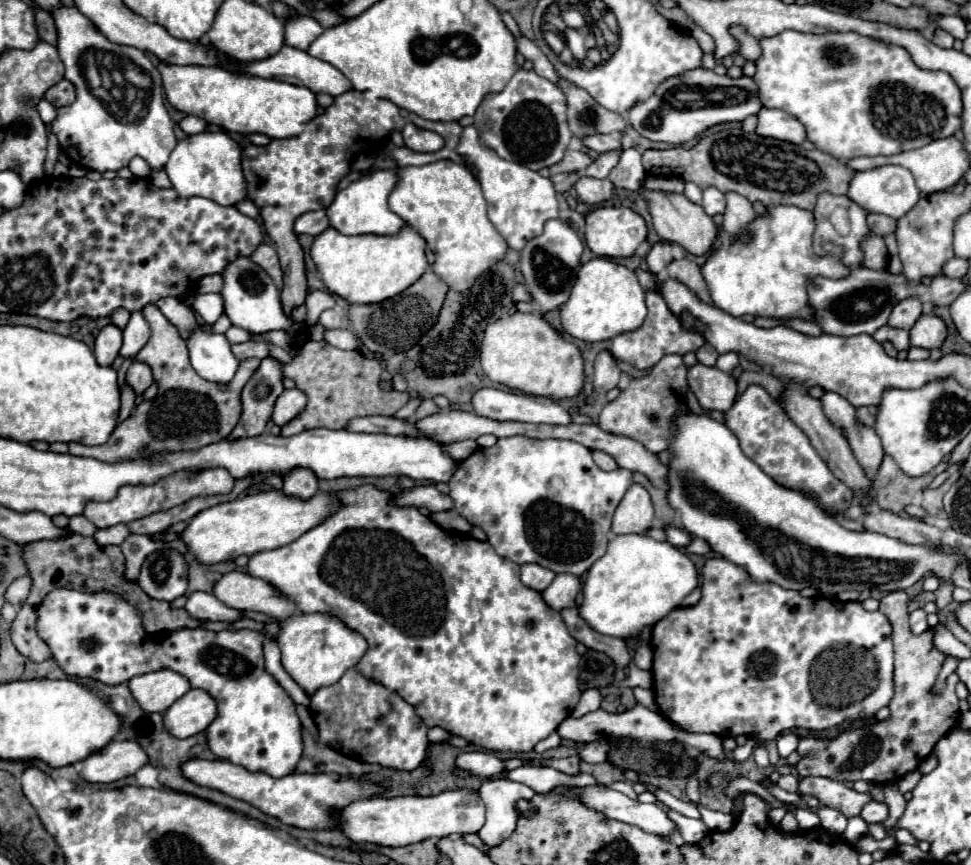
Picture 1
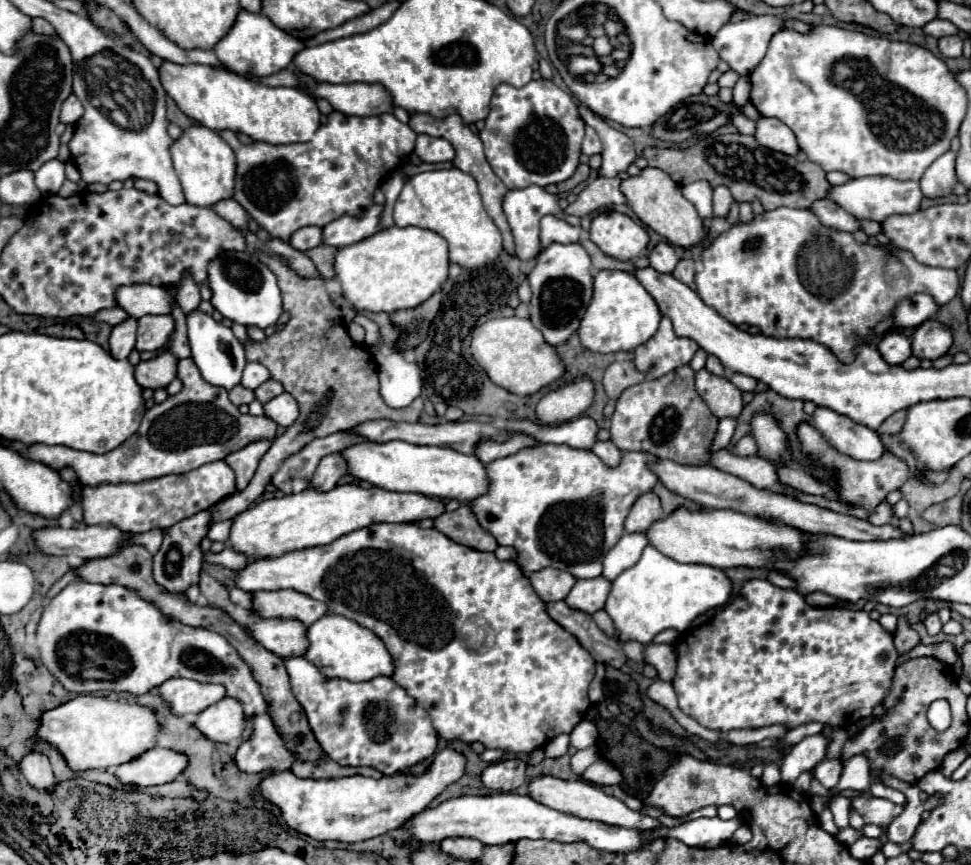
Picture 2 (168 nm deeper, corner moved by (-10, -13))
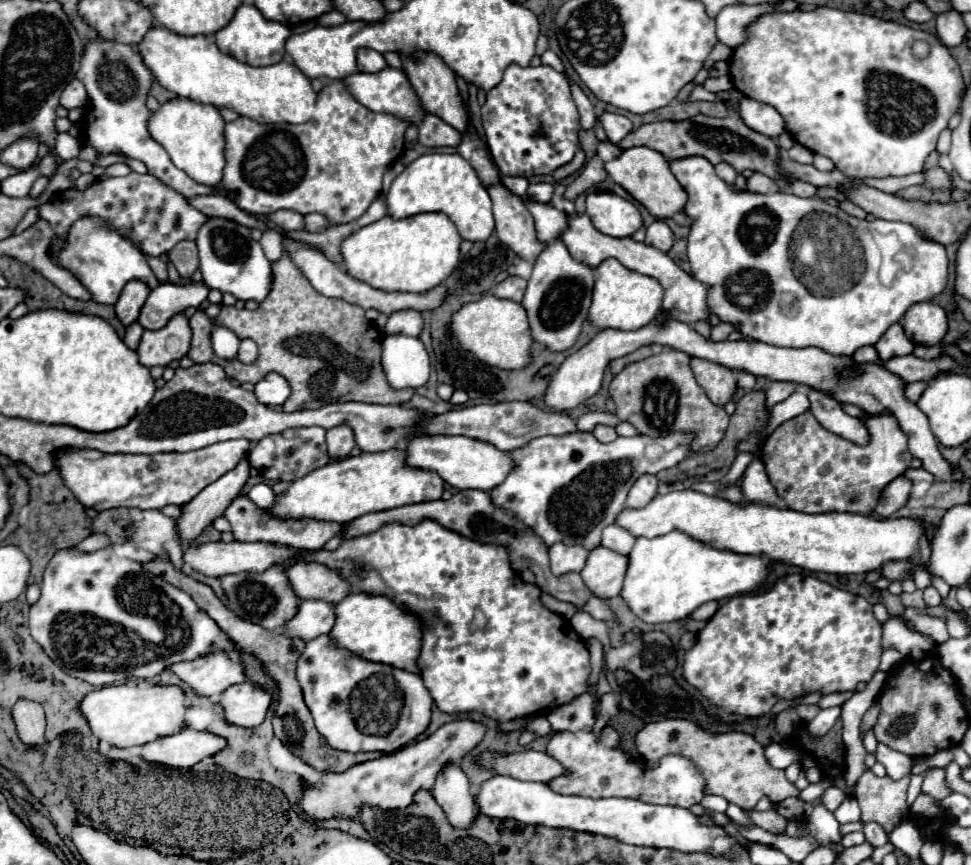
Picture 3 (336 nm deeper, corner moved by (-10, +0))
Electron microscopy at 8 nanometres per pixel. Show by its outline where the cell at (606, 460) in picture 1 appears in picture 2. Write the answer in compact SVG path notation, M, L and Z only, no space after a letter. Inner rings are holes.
M597 441L591 451L609 467L619 465L621 461L621 451L617 449L617 445L613 445L613 441Z

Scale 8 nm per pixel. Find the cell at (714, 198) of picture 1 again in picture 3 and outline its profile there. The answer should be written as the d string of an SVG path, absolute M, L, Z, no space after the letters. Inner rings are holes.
M717 164L717 166L715 166L715 170L717 170L717 176L719 176L725 184L733 186L737 172L733 172L733 168L729 168L729 164Z

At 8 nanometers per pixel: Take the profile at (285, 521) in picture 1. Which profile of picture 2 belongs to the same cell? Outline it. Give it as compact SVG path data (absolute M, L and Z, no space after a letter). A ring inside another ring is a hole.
M357 483L337 485L331 491L317 491L309 487L297 495L261 501L253 509L239 513L227 543L253 561L261 557L279 557L307 547L329 545L337 537L373 523L413 523L427 517L435 519L443 511L445 505L439 499L421 493L395 493L381 487L361 487Z

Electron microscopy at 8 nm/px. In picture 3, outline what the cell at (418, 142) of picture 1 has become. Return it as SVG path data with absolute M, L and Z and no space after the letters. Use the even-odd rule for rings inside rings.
M425 114L425 118L419 124L419 144L427 148L435 146L459 146L463 134L451 128L447 122L433 114Z

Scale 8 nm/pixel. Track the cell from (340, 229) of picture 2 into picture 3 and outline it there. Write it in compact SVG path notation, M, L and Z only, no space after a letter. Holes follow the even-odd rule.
M307 214L305 216L305 230L309 230L309 232L323 232L329 226L331 226L331 222L323 214Z

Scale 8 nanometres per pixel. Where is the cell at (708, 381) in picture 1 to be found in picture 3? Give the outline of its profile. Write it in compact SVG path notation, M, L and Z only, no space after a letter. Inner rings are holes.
M691 358L691 368L695 374L695 380L703 386L703 390L707 392L713 404L725 406L729 400L733 400L737 390L733 370L703 358Z

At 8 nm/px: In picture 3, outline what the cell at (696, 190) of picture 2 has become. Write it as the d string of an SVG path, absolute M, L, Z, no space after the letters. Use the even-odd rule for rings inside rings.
M691 156L689 160L671 160L669 166L689 196L685 214L691 216L695 222L687 238L687 256L693 276L711 286L709 310L723 322L739 322L739 330L751 340L787 348L815 346L829 354L851 356L857 348L875 344L891 324L901 320L911 304L925 302L947 288L949 260L945 254L945 246L925 240L911 224L859 220L849 216L841 208L829 206L825 200L819 198L799 198L785 192L737 192L733 186L727 186L715 174L713 164L709 164L709 160L701 156ZM873 230L895 232L903 246L901 262L907 266L907 270L899 272L891 286L885 286L879 280L879 248L873 240ZM861 232L869 232L863 242ZM849 240L853 240L855 244L853 262L849 262ZM857 250L861 250L859 258ZM909 254L913 254L913 258ZM741 294L749 294L751 302L741 304Z

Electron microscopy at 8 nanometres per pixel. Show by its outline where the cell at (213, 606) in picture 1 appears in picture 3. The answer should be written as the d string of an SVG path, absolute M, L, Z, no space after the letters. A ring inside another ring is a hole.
M303 600L297 614L289 618L281 628L289 638L309 642L321 634L327 634L333 626L333 604L321 604L319 600Z

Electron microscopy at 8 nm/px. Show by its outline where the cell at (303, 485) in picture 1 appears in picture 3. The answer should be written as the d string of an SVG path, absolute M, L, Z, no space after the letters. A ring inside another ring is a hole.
M341 426L341 428L327 430L327 452L329 452L329 458L333 458L333 460L347 458L351 454L353 446L355 446L355 440L353 440L353 432L349 432L349 428Z

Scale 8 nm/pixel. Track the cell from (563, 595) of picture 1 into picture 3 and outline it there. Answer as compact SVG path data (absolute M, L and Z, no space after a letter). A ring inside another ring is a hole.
M601 546L589 554L587 564L581 570L581 578L593 596L615 598L621 592L625 568L627 556L621 556Z

